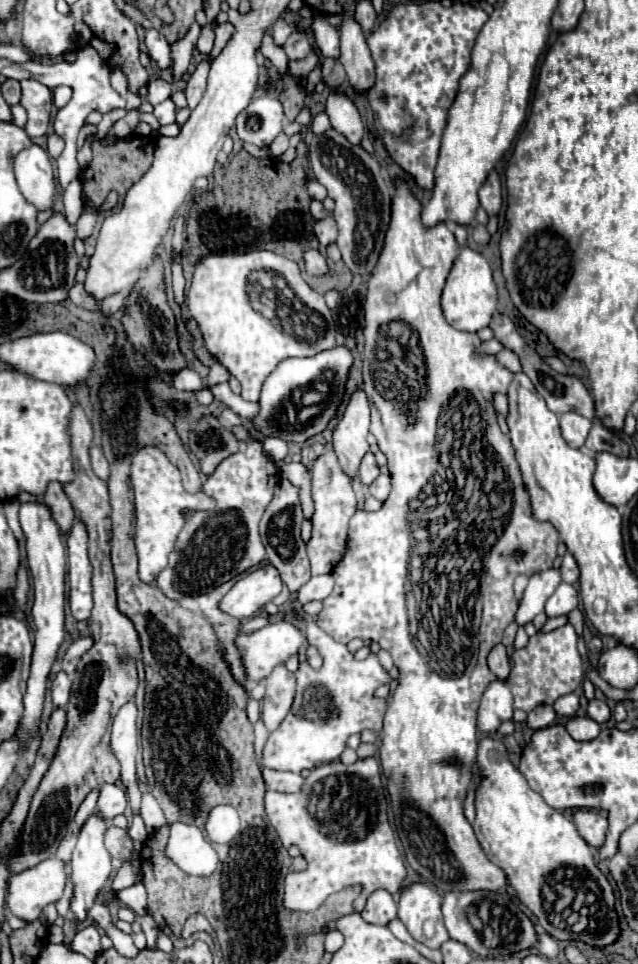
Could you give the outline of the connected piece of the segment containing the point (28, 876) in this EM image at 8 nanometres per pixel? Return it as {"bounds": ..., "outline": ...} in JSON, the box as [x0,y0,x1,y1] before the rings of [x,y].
{"bounds":[5,860,67,924],"outline":[[[45,860],[35,868],[13,874],[5,894],[7,910],[27,924],[35,922],[45,904],[61,898],[65,880],[67,866],[61,860]]]}

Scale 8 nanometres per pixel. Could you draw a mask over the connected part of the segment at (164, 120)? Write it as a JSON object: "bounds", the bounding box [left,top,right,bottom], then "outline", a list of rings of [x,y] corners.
{"bounds":[153,98,175,126],"outline":[[[167,98],[167,100],[163,100],[161,104],[157,104],[155,110],[153,110],[153,114],[155,114],[155,118],[159,120],[161,126],[173,124],[173,122],[175,122],[175,104],[173,104],[173,100]]]}

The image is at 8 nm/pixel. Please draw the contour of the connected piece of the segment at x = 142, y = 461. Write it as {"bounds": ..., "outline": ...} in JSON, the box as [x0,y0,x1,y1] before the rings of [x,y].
{"bounds":[131,446,215,582],"outline":[[[145,446],[135,454],[131,462],[131,484],[135,490],[135,508],[137,508],[135,546],[139,554],[139,576],[143,582],[155,582],[155,578],[167,566],[177,534],[185,524],[183,510],[185,508],[211,510],[215,502],[203,492],[195,492],[195,494],[185,492],[179,470],[155,446]]]}

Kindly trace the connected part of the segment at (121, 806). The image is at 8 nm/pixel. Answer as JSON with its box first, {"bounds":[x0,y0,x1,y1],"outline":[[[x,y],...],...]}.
{"bounds":[95,784,127,820],"outline":[[[101,784],[99,786],[99,800],[95,814],[103,814],[103,818],[113,820],[117,814],[123,814],[127,806],[127,794],[121,784]]]}

